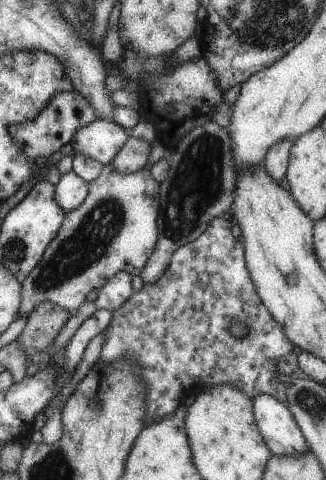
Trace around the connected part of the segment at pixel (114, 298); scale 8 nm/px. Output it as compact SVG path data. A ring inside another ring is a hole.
M117 271L102 287L99 287L97 296L93 301L96 310L108 310L120 307L132 293L129 273Z

